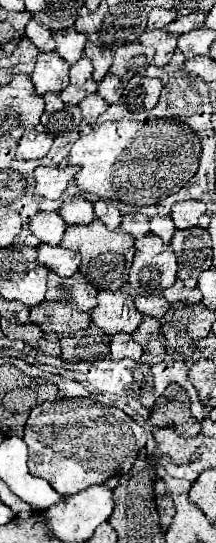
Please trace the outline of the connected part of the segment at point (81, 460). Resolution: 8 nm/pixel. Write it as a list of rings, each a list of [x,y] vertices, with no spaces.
[[[62,397],[56,401],[46,401],[30,411],[24,427],[24,443],[28,445],[28,467],[36,477],[46,479],[60,495],[74,495],[90,485],[102,485],[108,477],[124,475],[132,469],[140,449],[146,445],[144,427],[132,421],[124,411],[96,403],[90,397]]]

